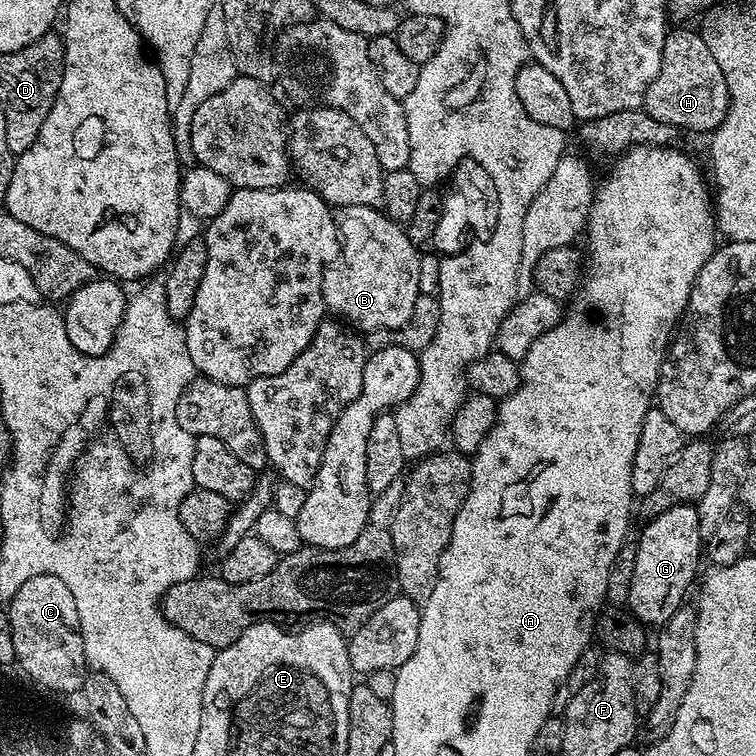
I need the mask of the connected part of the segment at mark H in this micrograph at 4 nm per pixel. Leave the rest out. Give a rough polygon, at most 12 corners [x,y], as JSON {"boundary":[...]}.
{"boundary":[[676,26],[644,91],[658,122],[711,134],[726,78],[699,31]]}

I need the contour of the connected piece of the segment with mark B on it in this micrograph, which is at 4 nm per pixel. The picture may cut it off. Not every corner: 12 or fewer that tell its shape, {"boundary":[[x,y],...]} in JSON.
{"boundary":[[361,204],[335,211],[325,309],[365,333],[405,325],[419,249]]}

